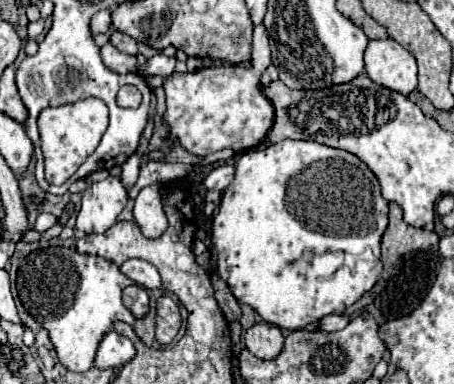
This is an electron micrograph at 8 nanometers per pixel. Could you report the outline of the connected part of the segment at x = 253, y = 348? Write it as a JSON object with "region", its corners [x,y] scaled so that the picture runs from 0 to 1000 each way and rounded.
{"region":[[[575,836],[540,862],[540,898],[570,935],[606,935],[623,909],[623,867],[610,846]]]}

